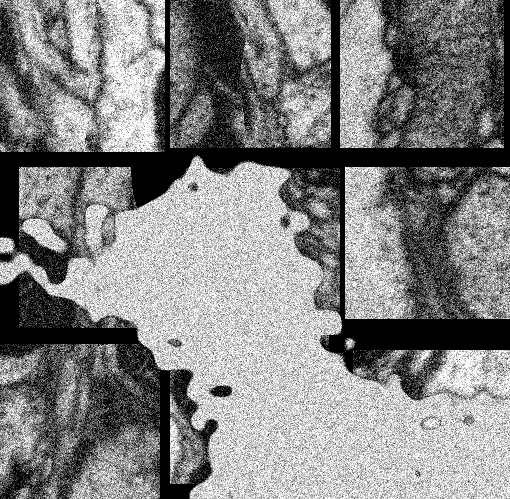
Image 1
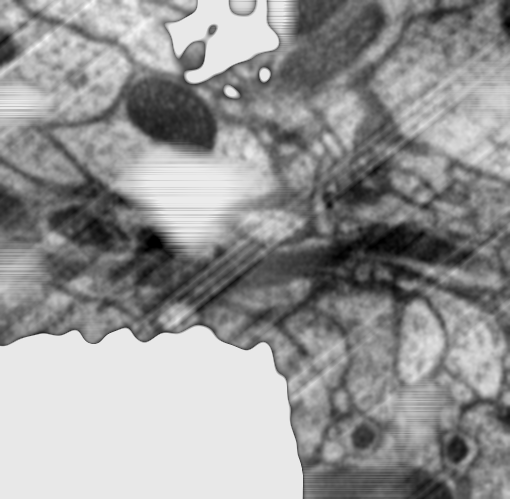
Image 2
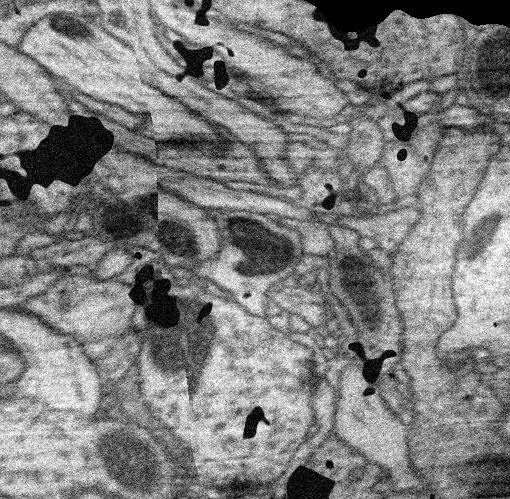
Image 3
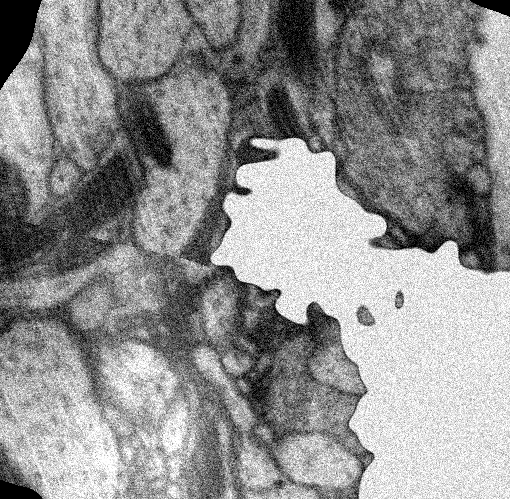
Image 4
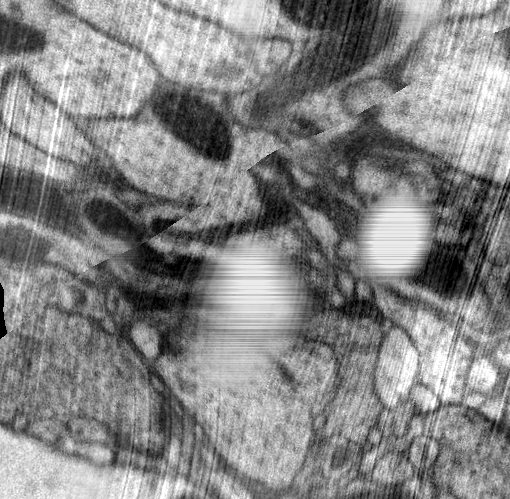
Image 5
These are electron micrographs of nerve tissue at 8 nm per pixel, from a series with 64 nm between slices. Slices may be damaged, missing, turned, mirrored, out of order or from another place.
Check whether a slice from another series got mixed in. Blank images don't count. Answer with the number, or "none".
3

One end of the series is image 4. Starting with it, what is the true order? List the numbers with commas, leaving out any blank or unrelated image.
4, 5, 2, 1

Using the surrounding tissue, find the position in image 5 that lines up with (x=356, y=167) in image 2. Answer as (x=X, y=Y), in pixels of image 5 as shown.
(x=330, y=174)

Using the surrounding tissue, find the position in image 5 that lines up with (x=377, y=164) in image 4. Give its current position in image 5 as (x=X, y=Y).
(x=115, y=367)

